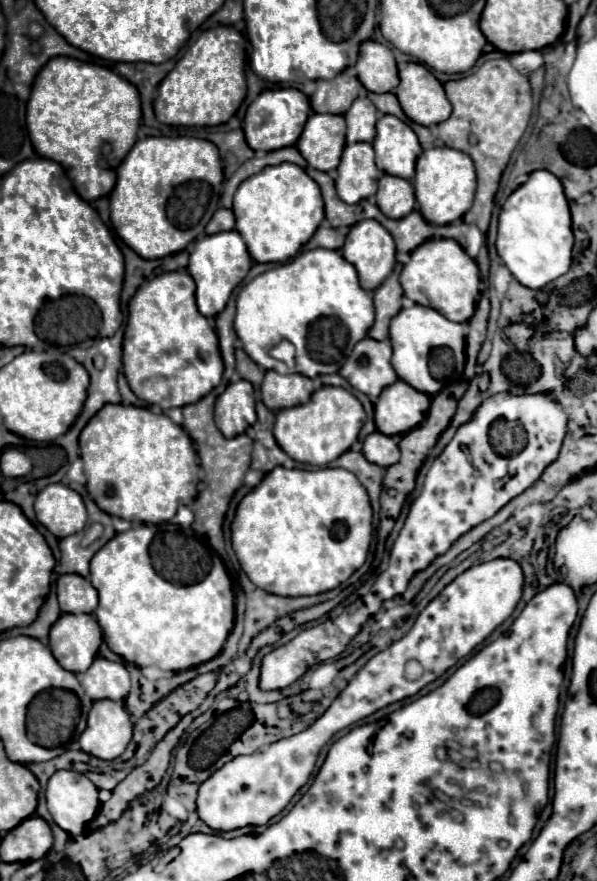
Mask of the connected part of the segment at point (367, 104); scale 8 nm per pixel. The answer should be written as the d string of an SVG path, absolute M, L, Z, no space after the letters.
M367 97L355 99L351 109L343 117L347 121L347 143L357 143L357 141L371 143L373 141L377 109Z

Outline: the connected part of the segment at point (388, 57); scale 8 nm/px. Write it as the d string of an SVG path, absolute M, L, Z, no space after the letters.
M377 41L361 43L359 59L357 59L357 77L367 91L373 93L389 93L399 85L395 57L389 47Z

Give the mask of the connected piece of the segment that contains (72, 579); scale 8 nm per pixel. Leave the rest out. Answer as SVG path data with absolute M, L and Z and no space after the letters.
M61 575L57 579L61 613L93 613L97 607L95 587L81 575Z

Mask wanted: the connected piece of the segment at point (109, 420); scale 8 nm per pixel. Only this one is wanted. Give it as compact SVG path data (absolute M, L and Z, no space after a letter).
M105 405L81 431L81 459L87 475L87 491L97 507L109 515L137 523L165 523L179 505L189 505L197 497L199 465L191 437L183 427L173 423L163 413L151 413L133 405Z

